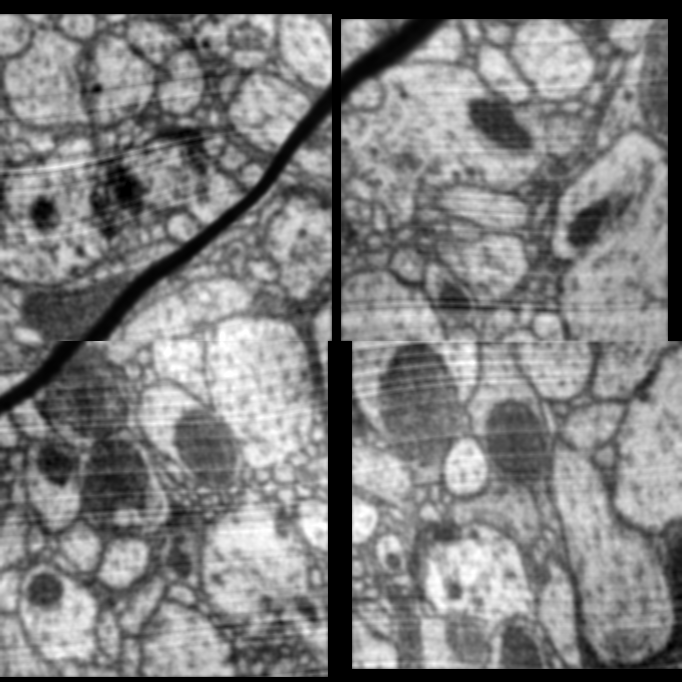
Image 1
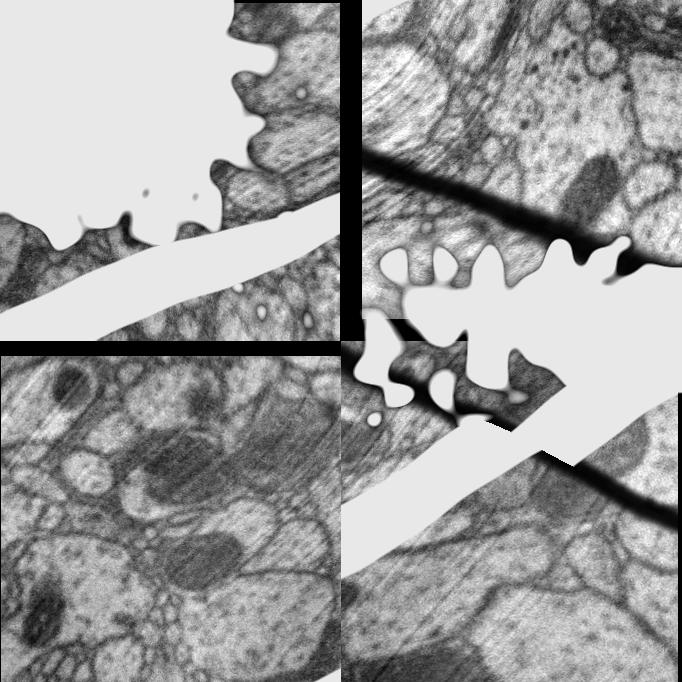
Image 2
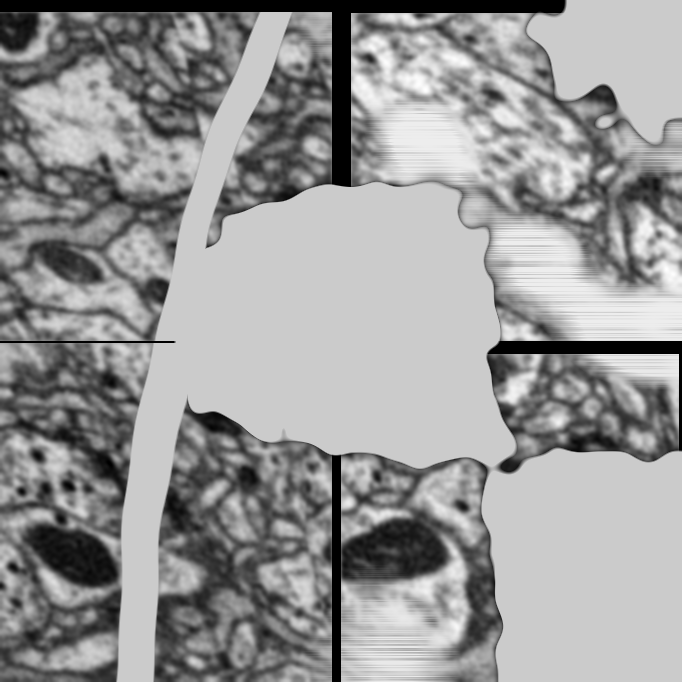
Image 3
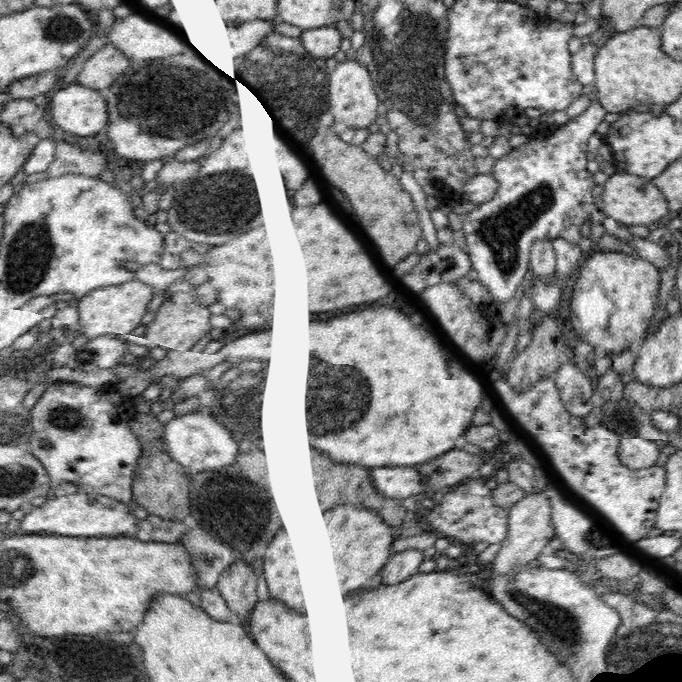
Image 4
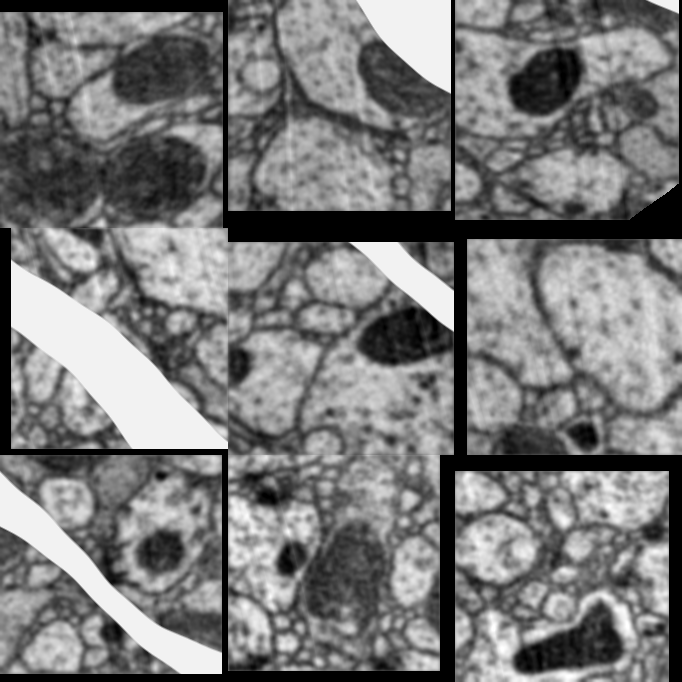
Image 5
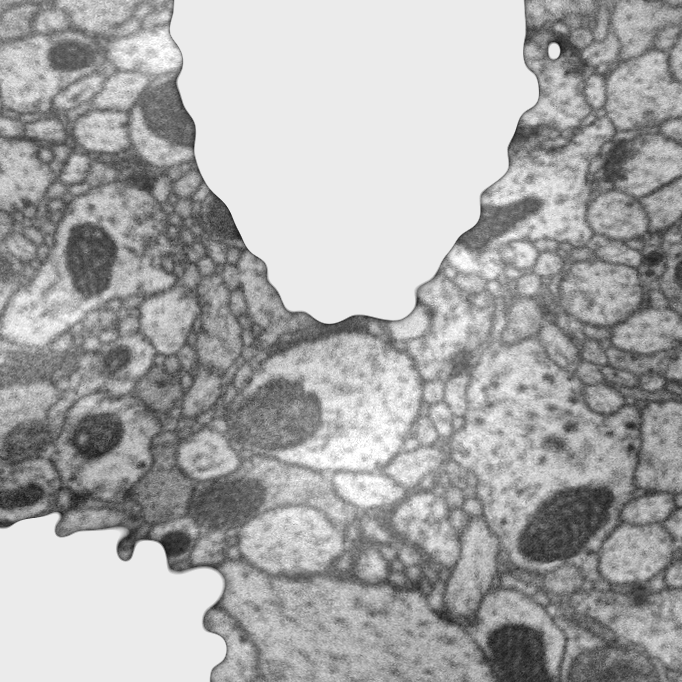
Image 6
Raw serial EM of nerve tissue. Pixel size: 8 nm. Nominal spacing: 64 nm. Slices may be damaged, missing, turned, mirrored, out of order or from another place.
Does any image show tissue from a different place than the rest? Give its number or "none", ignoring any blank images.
3

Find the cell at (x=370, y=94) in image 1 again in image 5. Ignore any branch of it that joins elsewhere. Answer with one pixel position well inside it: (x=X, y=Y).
(x=321, y=447)

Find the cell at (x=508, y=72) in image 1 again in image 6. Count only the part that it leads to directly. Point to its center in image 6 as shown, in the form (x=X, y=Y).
(x=655, y=508)

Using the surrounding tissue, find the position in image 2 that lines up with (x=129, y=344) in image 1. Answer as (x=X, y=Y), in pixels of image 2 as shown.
(x=320, y=500)

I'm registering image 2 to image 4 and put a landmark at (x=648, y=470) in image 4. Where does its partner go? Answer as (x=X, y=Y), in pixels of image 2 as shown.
(x=614, y=71)

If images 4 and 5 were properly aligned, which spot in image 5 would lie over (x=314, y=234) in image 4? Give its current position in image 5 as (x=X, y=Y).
(x=330, y=194)

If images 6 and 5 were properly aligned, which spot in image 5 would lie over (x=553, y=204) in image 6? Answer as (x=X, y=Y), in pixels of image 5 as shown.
(x=504, y=657)

